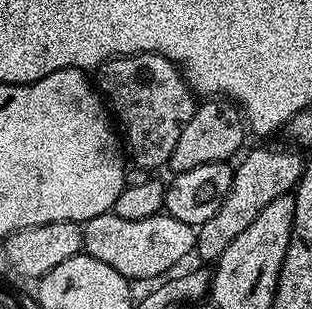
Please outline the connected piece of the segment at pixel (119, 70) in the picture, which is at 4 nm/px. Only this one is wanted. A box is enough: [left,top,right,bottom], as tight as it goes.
[93,55,197,169]

